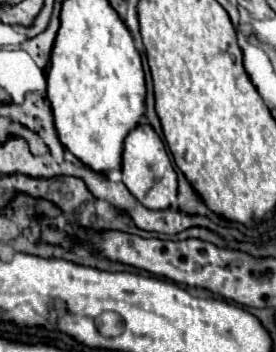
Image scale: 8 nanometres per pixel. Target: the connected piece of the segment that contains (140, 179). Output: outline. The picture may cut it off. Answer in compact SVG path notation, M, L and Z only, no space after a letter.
M140 122L124 138L122 182L150 210L166 210L176 206L176 170L172 168L164 142L148 122Z

